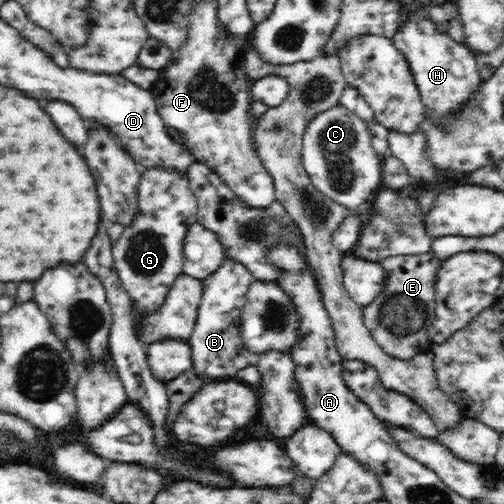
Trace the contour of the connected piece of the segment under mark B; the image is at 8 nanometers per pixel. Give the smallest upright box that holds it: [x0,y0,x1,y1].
[188,257,259,378]

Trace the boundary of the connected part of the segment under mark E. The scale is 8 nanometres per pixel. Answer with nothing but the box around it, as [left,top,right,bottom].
[363,250,440,359]

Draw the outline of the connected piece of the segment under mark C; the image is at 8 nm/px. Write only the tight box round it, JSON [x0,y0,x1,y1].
[301,104,383,210]

